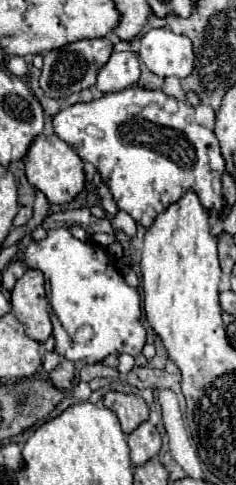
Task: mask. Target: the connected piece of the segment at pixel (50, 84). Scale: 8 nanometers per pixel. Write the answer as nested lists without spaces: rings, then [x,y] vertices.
[[[107,38],[79,40],[79,42],[73,42],[73,44],[67,44],[63,48],[47,52],[43,68],[41,68],[41,78],[39,78],[41,90],[45,92],[45,96],[61,100],[61,98],[67,98],[75,92],[91,88],[97,80],[97,72],[109,60],[111,52],[113,52],[113,48],[111,48],[111,42]]]

